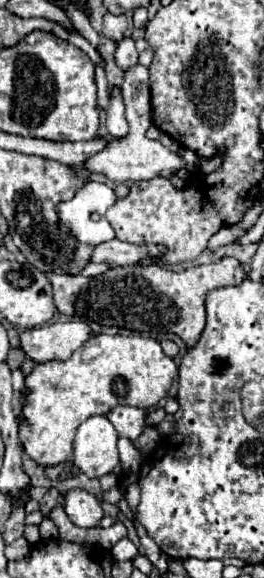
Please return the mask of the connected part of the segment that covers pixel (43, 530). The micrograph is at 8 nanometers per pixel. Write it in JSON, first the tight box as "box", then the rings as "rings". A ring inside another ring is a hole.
{"box":[39,518,59,540],"rings":[[[45,518],[41,524],[39,524],[39,534],[41,534],[41,538],[43,540],[55,540],[57,536],[59,536],[59,532],[57,532],[59,528],[53,524],[53,520],[49,520],[49,518]]]}

